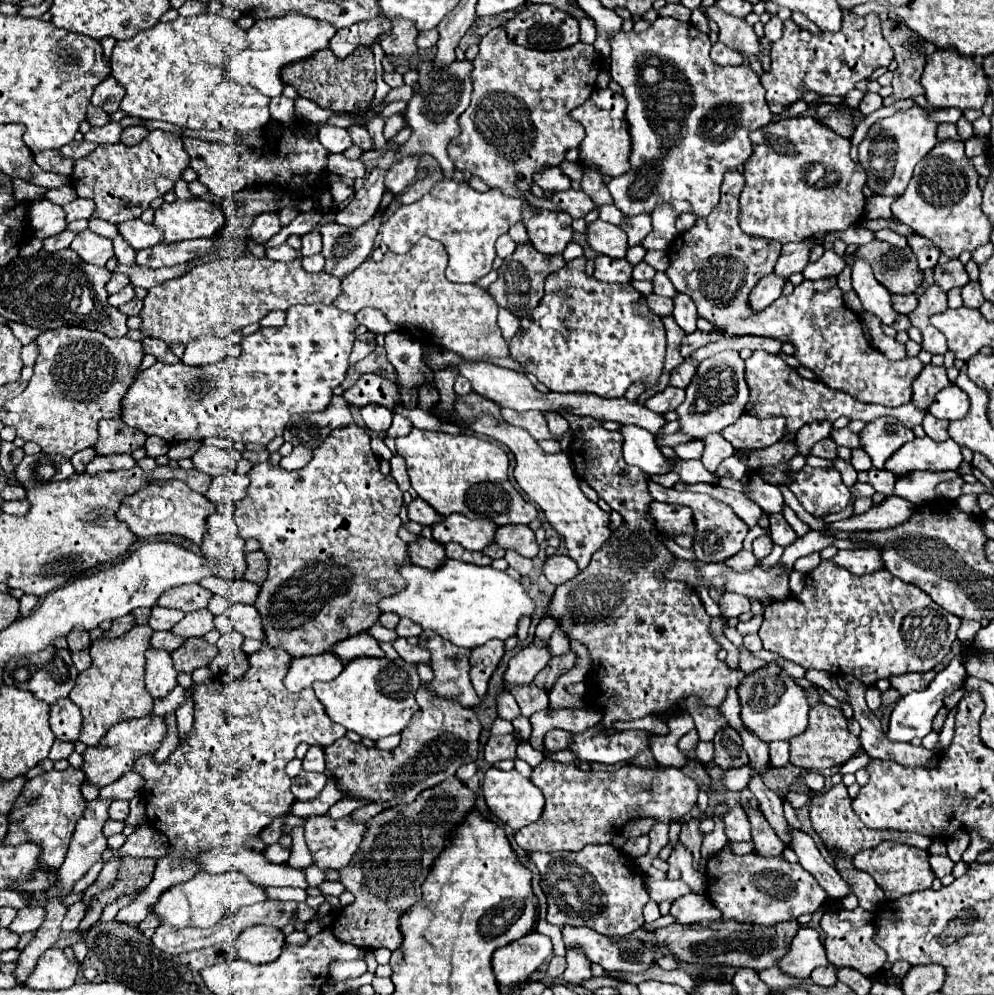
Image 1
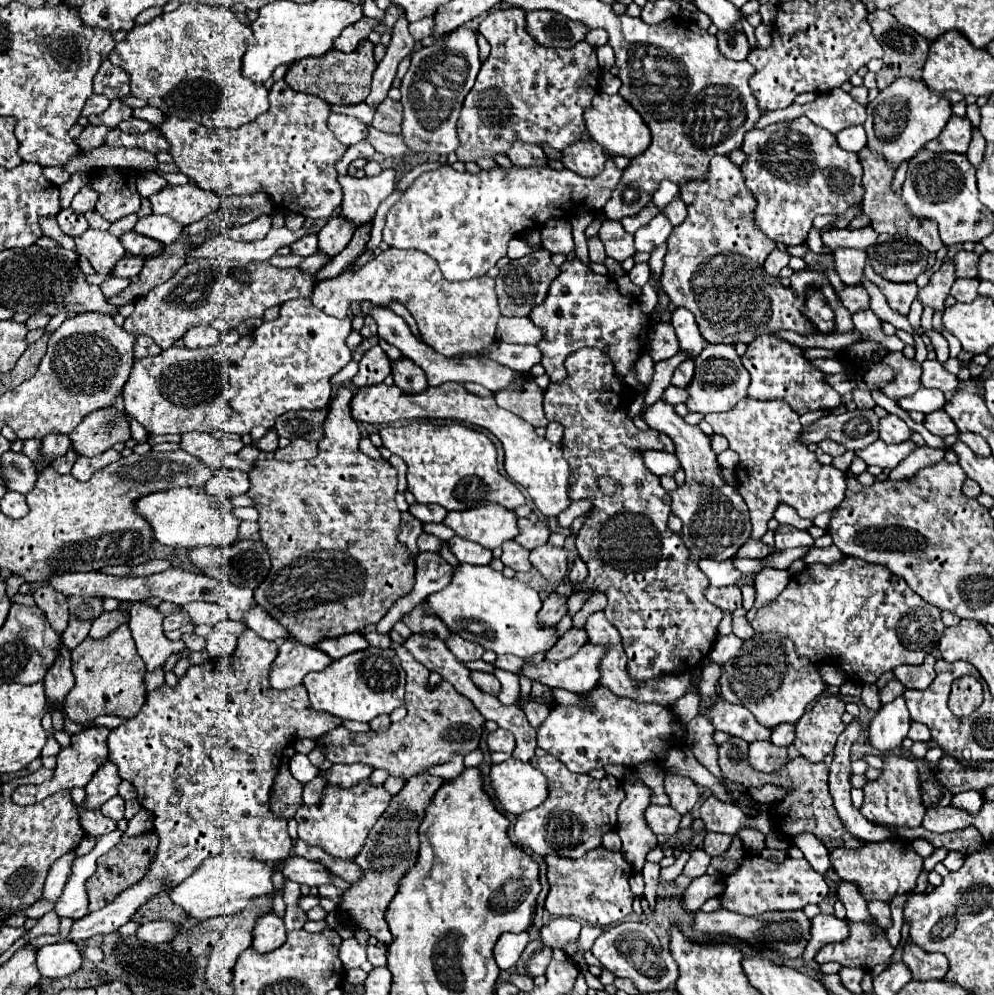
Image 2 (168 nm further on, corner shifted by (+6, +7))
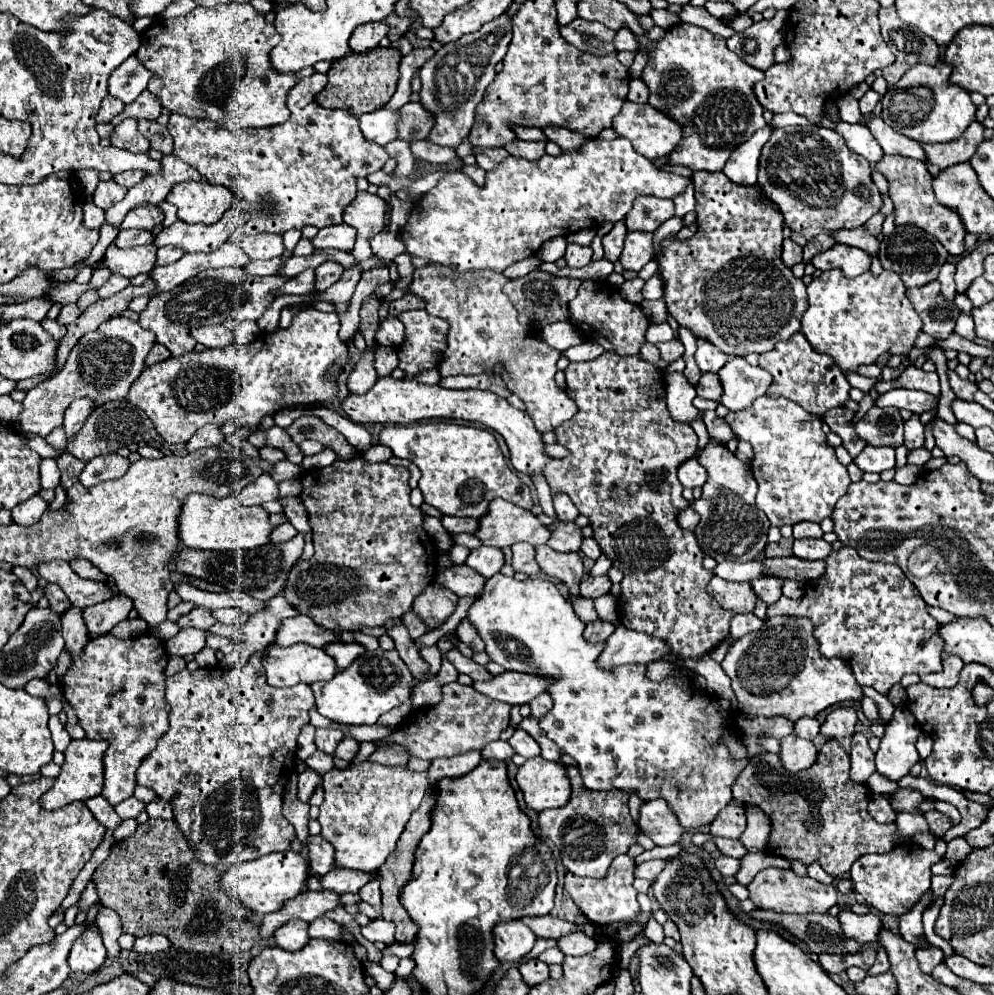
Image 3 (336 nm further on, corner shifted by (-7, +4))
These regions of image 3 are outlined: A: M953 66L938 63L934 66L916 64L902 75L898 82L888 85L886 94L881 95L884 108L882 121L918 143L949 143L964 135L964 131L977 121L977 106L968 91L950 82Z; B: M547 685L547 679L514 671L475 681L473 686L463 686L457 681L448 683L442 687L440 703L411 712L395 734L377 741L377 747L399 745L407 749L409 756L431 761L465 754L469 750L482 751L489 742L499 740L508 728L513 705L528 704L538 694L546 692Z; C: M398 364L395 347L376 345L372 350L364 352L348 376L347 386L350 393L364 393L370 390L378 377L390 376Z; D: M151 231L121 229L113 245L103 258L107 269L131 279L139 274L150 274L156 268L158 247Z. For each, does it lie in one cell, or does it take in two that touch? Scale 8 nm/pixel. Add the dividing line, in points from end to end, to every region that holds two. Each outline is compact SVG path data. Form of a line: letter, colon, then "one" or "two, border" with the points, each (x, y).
A: one
B: two, border (472, 687), (493, 699), (506, 701), (512, 705)
C: two, border (377, 345), (374, 348), (373, 367), (379, 376)
D: two, border (153, 243), (130, 247), (113, 246)

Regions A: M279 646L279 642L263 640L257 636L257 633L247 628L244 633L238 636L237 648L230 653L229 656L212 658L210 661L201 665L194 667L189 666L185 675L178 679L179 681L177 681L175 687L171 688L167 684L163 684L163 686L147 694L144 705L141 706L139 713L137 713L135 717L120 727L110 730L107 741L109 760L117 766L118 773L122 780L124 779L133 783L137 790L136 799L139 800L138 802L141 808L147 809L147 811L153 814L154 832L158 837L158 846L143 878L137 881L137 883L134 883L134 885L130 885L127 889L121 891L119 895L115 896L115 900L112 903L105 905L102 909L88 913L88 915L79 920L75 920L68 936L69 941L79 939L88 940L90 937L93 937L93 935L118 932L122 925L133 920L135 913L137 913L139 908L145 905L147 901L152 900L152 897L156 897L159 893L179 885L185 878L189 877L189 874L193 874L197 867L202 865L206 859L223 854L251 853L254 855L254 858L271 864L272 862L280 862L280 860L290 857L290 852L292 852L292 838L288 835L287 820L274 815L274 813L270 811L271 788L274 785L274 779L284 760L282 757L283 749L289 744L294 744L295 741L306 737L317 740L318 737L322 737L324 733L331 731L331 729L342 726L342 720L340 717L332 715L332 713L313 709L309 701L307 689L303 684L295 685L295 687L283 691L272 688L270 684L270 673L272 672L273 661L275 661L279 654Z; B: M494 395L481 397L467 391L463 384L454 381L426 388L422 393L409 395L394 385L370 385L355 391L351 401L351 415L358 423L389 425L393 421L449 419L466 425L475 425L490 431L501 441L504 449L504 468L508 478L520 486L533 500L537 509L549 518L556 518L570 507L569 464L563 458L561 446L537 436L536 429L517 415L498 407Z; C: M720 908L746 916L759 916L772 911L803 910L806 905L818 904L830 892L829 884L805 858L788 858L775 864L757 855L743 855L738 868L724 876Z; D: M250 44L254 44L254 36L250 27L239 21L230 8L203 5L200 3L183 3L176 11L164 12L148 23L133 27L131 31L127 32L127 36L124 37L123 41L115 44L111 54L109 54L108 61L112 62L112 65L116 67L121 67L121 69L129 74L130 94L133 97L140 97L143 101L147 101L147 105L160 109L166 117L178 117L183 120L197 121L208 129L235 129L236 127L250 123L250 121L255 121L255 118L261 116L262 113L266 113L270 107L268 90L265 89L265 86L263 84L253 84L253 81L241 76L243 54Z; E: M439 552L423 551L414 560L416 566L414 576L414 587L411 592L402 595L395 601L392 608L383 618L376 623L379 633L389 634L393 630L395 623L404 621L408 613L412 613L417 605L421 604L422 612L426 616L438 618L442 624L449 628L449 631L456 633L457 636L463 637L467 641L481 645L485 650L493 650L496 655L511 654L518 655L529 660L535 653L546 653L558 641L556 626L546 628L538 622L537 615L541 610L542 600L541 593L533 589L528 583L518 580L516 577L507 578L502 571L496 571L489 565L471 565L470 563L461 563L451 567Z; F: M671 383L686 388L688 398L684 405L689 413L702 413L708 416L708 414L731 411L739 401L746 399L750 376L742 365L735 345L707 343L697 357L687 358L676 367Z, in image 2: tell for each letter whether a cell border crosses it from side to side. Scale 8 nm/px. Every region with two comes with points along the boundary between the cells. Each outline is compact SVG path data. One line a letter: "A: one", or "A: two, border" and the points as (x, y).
A: one
B: one
C: one
D: one
E: two, border (452, 568), (449, 573), (448, 583), (440, 590), (430, 593), (421, 603)
F: two, border (694, 358), (692, 376), (686, 387)

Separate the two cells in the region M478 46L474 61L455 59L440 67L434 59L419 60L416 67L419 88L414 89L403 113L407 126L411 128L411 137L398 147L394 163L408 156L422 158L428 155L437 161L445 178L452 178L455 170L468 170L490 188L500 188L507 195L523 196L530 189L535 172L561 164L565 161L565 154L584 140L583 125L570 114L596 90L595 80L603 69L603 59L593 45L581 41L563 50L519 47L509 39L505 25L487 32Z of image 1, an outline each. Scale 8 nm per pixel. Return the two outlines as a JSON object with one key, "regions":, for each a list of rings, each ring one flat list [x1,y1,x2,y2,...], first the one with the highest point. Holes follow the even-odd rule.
{"regions":[[[505,25,495,27,487,32,480,43,478,43,478,46,479,50,477,57,474,59,474,69,472,69,473,91,470,96,470,104,467,110,459,116,460,134,456,136,454,140,450,142,450,146,448,146,449,157,453,160,456,170,460,170,461,172,468,170,472,175,475,174,479,176,490,188,500,188,503,193,507,195,523,196,523,193,530,189,535,172,561,164,565,161,565,154,572,148,577,148,581,145,581,141,584,140,586,133,583,125,579,121,572,119,570,114,573,109,586,102,586,100,591,97,591,93,596,90,595,80,597,80,597,75,603,69,603,59,602,56,595,51,593,45,583,44,581,41,563,50,543,51,519,47,513,40,509,39]],[[421,59,416,70,419,72,419,88,414,89,414,94,404,110,406,124,411,128,411,137,407,142,398,147,398,155,394,163,408,156,424,155,432,157,439,165,439,170,445,178,452,178,455,164,449,157,448,146,460,134,459,116,467,110,470,96,473,91,472,69,474,61,469,59,456,60,447,66,437,65,434,59]]]}

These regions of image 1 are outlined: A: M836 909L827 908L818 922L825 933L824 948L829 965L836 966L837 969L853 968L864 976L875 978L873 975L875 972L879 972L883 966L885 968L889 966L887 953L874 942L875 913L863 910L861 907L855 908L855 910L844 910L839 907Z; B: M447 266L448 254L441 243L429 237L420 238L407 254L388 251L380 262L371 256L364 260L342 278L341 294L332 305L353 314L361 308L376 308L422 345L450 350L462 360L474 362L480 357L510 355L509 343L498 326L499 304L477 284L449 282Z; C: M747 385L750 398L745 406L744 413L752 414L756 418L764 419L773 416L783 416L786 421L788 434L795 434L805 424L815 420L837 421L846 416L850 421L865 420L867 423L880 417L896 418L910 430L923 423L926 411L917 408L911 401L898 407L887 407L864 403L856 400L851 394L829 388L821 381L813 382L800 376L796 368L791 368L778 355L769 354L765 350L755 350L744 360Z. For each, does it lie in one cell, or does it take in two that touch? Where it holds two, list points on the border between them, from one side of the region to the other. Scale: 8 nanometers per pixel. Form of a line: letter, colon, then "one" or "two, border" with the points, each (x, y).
A: one
B: one
C: one

